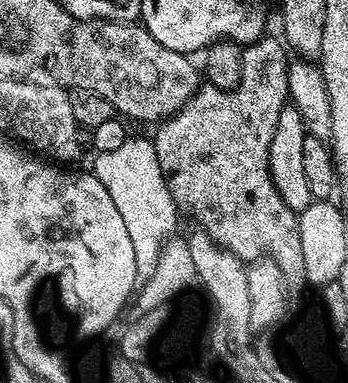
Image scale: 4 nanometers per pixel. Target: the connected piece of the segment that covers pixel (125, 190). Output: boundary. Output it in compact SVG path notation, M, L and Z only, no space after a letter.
M129 136L129 139L122 143L120 148L113 152L95 154L94 168L92 174L102 182L106 191L110 193L111 200L118 208L118 213L122 216L122 221L126 224L127 233L130 241L133 242L135 257L135 277L139 286L145 285L157 269L158 257L167 239L175 232L176 215L178 208L169 193L168 185L164 179L161 167L158 165L157 151L155 142L151 138Z

